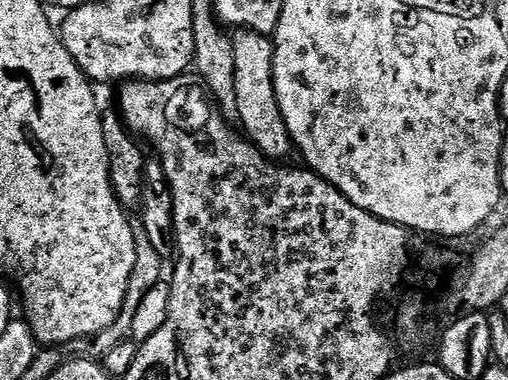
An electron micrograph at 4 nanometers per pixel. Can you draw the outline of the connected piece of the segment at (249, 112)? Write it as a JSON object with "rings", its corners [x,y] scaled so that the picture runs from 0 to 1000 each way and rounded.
{"rings":[[[469,76],[455,100],[457,145],[463,150],[465,263],[474,342],[528,418],[555,424],[575,397],[567,329],[551,297],[551,276],[539,232],[539,108],[510,82]]]}

